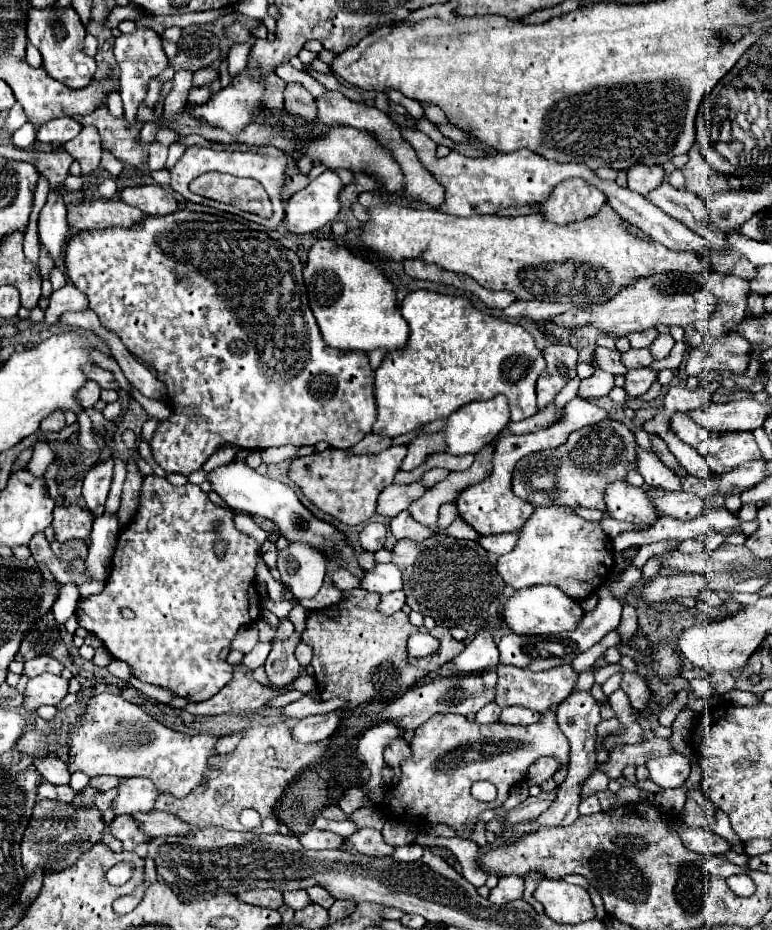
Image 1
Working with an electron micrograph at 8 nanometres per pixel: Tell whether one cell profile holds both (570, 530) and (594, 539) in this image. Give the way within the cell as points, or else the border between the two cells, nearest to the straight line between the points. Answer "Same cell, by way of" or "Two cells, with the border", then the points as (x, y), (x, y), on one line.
Same cell, by way of (581, 543)

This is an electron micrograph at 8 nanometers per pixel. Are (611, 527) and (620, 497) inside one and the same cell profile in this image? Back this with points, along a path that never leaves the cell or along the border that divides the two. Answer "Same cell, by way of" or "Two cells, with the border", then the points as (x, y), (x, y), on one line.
Two cells, with the border (605, 514), (608, 514), (610, 517), (612, 517), (612, 519), (617, 519), (618, 521), (632, 522), (633, 524), (652, 524)

